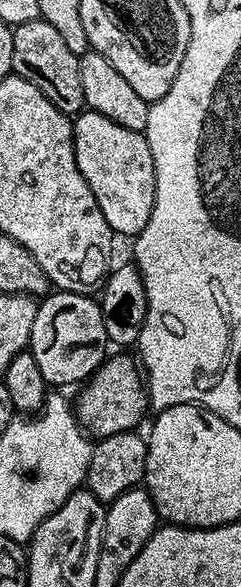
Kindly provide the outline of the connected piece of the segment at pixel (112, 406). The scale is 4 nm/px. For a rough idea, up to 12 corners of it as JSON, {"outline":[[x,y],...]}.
{"outline":[[132,355],[84,381],[77,421],[90,437],[131,432],[150,411]]}

